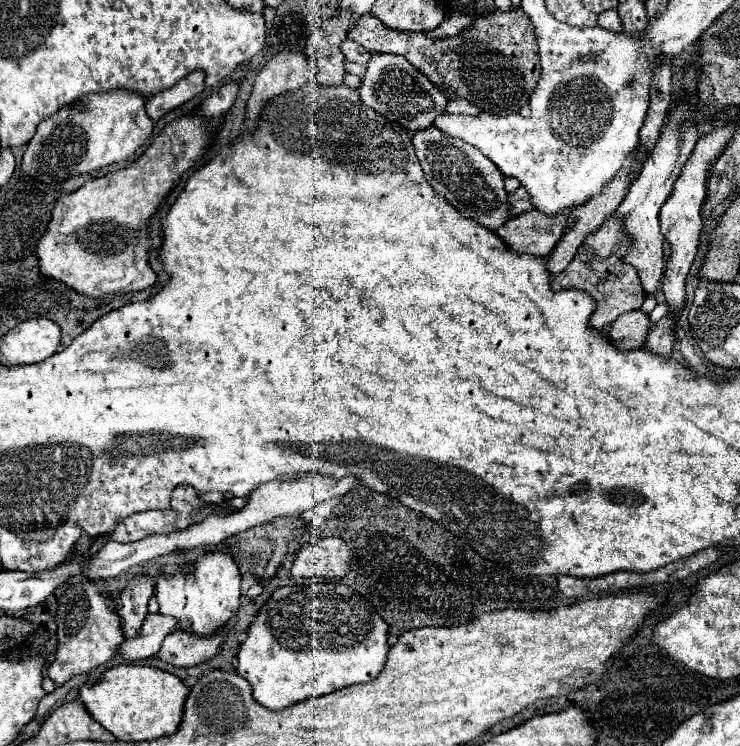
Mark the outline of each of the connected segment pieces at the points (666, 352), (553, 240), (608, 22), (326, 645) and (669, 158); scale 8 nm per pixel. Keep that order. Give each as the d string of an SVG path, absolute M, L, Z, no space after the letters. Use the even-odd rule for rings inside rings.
M669 314L669 316L661 318L661 322L657 326L651 328L651 332L647 336L647 342L645 342L645 346L647 346L647 350L651 354L663 356L663 358L669 358L671 356L673 342L675 342L675 338L671 334L673 332L673 320L675 318Z
M529 210L507 220L495 234L513 252L539 258L547 256L547 252L559 242L559 236L567 226L567 216L569 212L563 212L563 216L539 216Z
M607 10L597 18L597 26L609 30L609 32L621 32L621 20L617 16L617 10Z
M337 582L285 586L271 594L267 604L259 610L255 622L249 626L249 636L239 646L237 672L251 684L253 698L261 706L269 710L283 710L345 686L375 680L383 670L387 652L387 624L381 616L377 616L375 608L371 608L371 604L349 586Z
M681 100L679 106L669 112L669 120L663 126L661 138L657 140L653 152L649 154L649 160L643 164L641 174L629 186L627 196L623 198L619 208L615 210L615 216L619 216L623 220L623 228L627 232L627 238L631 238L631 250L623 256L623 262L637 268L647 294L655 294L659 290L659 280L661 280L663 268L665 268L665 264L663 264L663 242L665 242L665 238L659 230L659 208L669 198L673 184L681 174L681 168L689 160L689 156L691 156L691 152L699 140L697 138L699 136L697 126L693 128L693 122L685 122L685 120L693 118L693 112L685 104L687 102ZM683 124L687 126L687 130L681 130Z

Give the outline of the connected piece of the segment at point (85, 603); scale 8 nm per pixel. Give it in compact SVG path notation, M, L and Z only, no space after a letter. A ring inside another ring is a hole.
M83 574L71 578L55 616L59 650L55 654L55 662L51 662L51 666L47 668L47 676L55 682L55 688L61 688L71 678L89 674L93 668L111 660L115 650L123 642L119 616L115 610L107 608L107 598L109 596L103 594L99 586L91 584Z

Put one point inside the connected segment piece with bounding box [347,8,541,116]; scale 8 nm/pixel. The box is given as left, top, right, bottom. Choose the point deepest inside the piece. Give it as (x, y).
(494, 63)

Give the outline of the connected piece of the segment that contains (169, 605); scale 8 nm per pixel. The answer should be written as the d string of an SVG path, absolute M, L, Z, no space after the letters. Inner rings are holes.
M219 550L207 552L195 560L195 574L173 574L167 578L161 576L157 580L155 598L161 606L159 612L173 616L179 630L197 636L213 636L219 634L231 622L231 618L237 616L241 606L241 574L233 556Z

